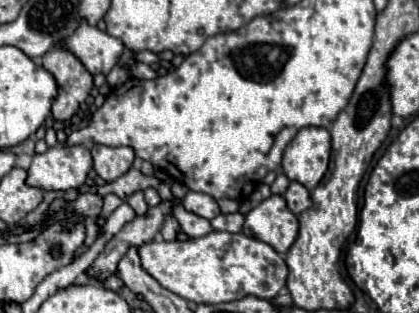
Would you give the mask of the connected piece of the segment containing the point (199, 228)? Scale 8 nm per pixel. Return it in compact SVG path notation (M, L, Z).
M175 199L173 217L179 221L181 231L183 231L187 237L203 237L203 235L207 235L207 233L213 231L207 219L199 217L199 215L195 215L195 213L187 213L187 211L183 209L183 205L177 203L177 199Z

